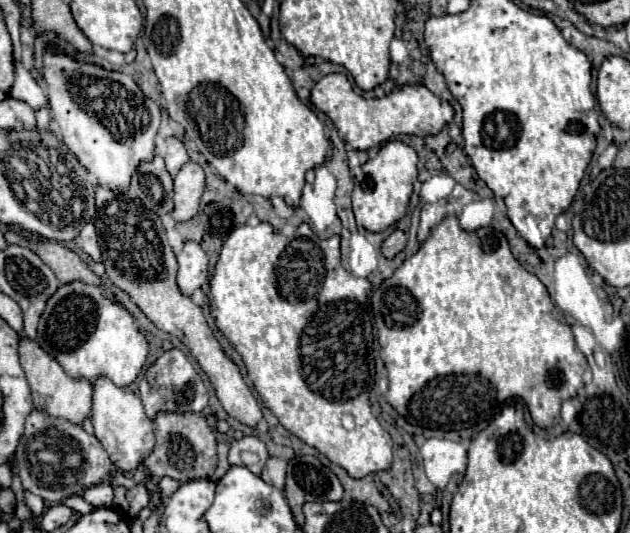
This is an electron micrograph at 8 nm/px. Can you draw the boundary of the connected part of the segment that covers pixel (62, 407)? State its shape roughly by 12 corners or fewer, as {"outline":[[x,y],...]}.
{"outline":[[37,342],[19,356],[33,406],[81,426],[93,386],[69,378]]}

